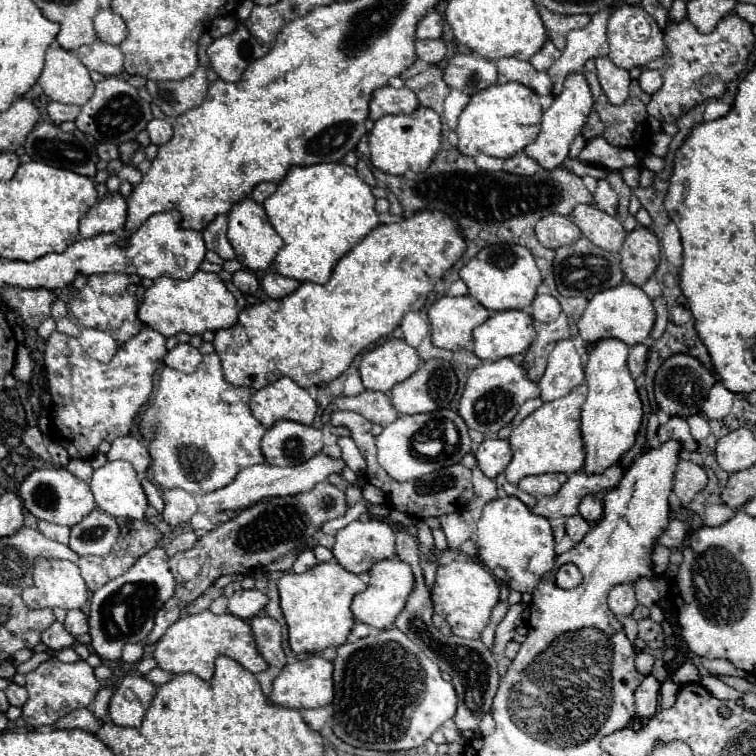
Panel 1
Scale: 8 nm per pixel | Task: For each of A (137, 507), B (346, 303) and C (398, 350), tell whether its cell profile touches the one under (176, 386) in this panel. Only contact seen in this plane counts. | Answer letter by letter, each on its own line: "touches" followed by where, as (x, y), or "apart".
A: touches (129, 463)
B: touches (229, 380)
C: apart

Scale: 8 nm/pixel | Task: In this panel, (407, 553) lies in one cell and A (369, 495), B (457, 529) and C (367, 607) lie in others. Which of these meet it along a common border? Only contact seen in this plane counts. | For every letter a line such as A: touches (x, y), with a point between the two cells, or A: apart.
A: apart
B: apart
C: touches (413, 586)

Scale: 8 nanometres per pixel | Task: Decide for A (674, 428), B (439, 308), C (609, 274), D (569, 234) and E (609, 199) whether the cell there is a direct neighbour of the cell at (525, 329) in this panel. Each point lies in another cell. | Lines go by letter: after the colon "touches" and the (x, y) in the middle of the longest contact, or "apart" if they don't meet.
A: apart
B: touches (476, 327)
C: apart
D: apart
E: apart

